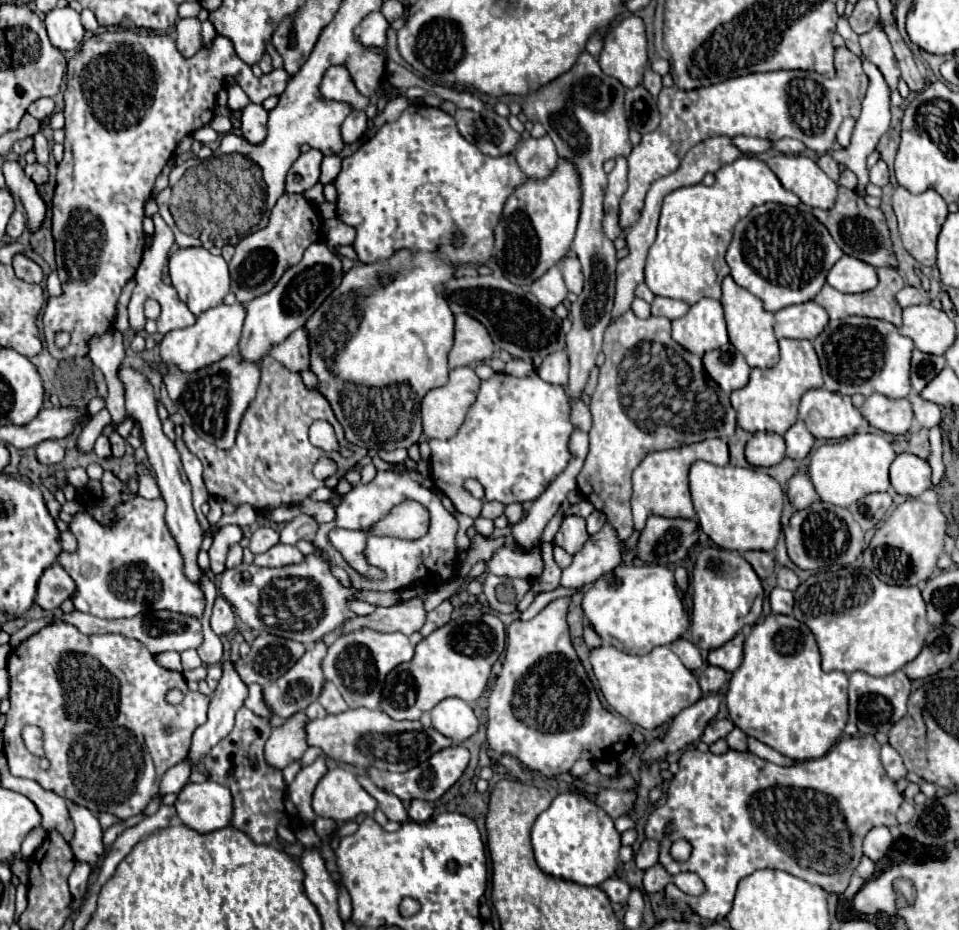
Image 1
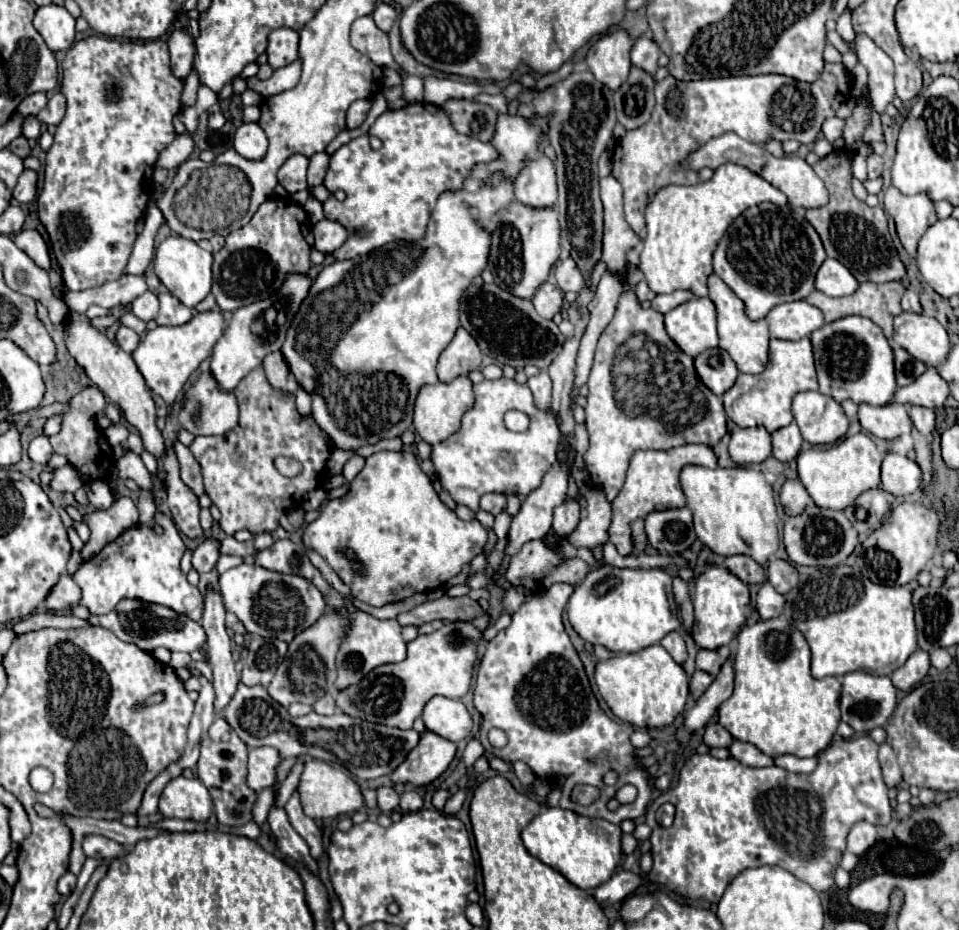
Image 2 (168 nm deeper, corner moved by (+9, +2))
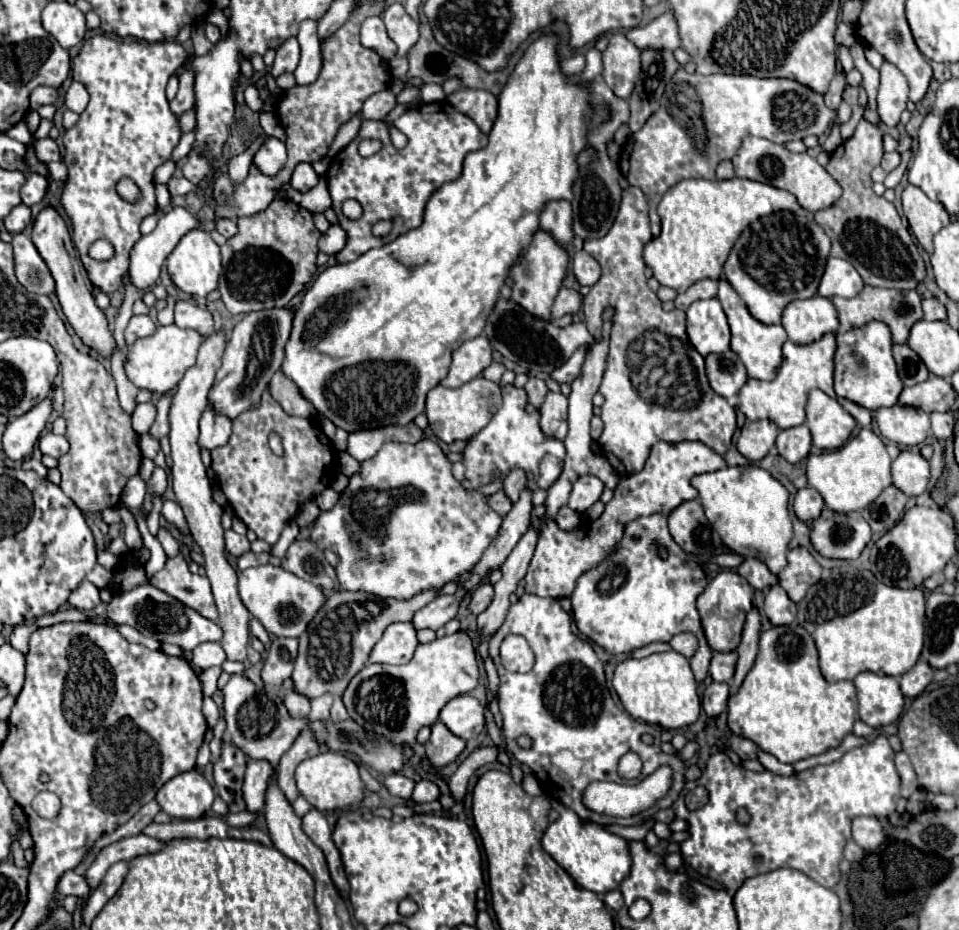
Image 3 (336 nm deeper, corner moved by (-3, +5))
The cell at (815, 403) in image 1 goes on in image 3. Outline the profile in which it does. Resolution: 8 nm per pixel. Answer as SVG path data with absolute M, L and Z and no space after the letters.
M821 390L809 392L805 424L811 430L813 444L823 450L835 450L843 446L857 426L855 418L835 398Z

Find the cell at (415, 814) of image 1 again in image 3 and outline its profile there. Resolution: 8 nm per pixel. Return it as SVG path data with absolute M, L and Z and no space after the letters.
M421 780L415 784L415 790L413 790L413 802L417 804L425 804L425 802L433 802L439 798L439 788L429 782L429 780Z

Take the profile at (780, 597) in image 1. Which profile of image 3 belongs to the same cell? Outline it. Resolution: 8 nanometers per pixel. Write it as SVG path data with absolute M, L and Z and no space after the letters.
M779 584L771 586L769 594L765 596L763 610L765 610L765 614L767 614L767 618L771 620L773 626L791 624L795 620L795 614L797 614L795 602L791 602L787 592Z

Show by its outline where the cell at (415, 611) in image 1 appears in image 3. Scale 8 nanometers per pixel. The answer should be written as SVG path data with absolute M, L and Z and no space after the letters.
M481 584L481 586L477 586L471 592L471 600L469 600L469 606L467 608L473 614L481 614L489 606L491 598L493 598L493 586L491 584Z

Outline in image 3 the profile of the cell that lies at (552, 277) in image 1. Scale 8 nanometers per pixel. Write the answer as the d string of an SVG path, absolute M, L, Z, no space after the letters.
M561 288L555 302L553 302L553 308L551 308L551 318L557 320L565 314L575 314L579 312L581 308L581 296L577 290L573 288Z

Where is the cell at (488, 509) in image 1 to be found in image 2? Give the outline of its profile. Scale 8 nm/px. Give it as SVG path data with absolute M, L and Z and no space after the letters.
M485 493L481 497L481 509L483 511L489 511L493 515L501 513L507 505L507 495L505 493Z

